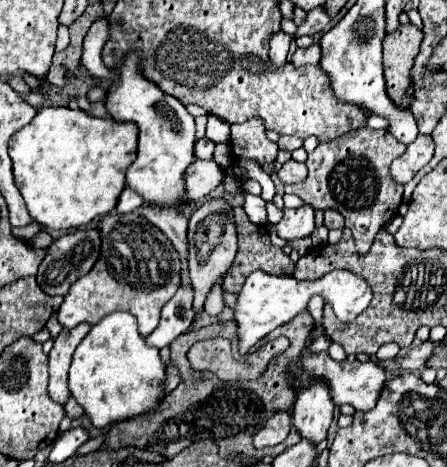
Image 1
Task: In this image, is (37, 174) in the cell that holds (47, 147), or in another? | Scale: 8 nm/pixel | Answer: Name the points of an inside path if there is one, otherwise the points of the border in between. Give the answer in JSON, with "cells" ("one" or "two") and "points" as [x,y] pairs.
{"cells":"one","points":[[43,162]]}

